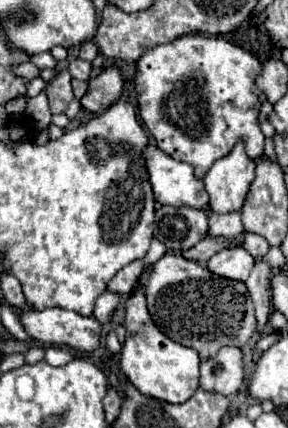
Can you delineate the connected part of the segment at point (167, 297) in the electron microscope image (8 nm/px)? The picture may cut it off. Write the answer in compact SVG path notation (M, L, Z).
M166 254L152 266L152 270L146 278L146 300L148 300L148 310L150 310L154 324L174 342L194 348L200 354L202 362L216 356L218 350L224 346L244 348L248 344L250 336L256 332L254 304L252 304L250 292L244 282L216 276L208 268L200 266L198 262L190 262L190 260L178 258L174 254Z

